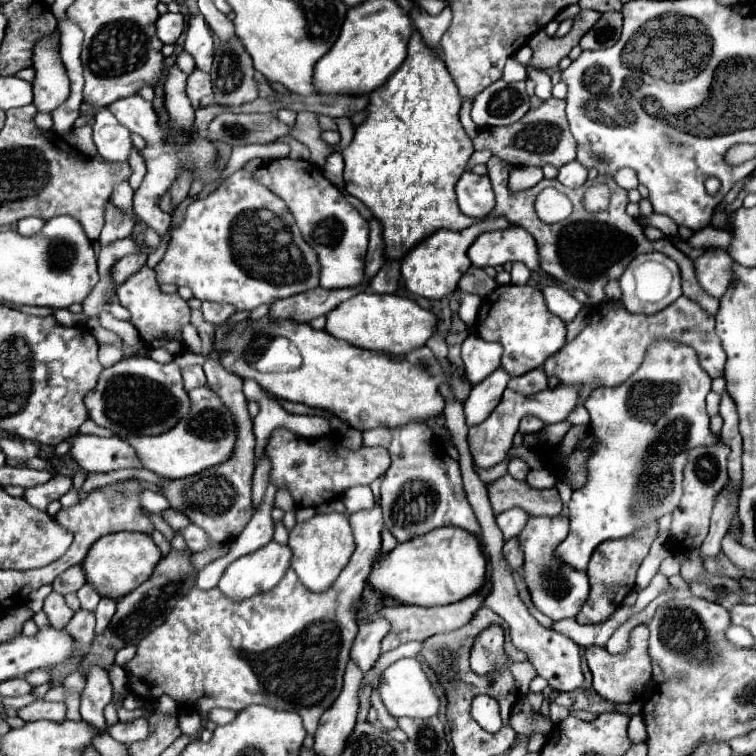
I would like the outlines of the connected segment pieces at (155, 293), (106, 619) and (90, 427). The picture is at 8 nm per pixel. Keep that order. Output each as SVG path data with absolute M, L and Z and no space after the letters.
M142 268L134 276L130 276L118 290L118 302L130 310L130 324L136 326L142 340L150 348L166 348L170 354L180 354L182 348L182 326L190 322L190 306L178 294L162 294L154 276L154 270Z
M102 598L94 612L96 614L96 634L104 632L104 628L110 624L114 612L116 612L116 602L112 598Z
M86 420L86 422L80 426L80 432L82 432L82 434L98 434L98 436L118 436L118 434L114 434L114 432L102 428L102 426L96 426L92 420Z

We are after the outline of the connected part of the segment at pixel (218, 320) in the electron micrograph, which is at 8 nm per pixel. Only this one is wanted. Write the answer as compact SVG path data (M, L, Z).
M204 302L202 304L202 314L210 324L224 324L232 314L236 312L236 308L232 304L216 304L216 302Z

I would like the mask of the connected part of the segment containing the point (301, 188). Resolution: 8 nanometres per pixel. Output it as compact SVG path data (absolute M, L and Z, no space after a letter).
M282 158L260 166L254 176L286 202L304 240L314 248L320 264L320 286L330 290L360 284L364 278L364 256L370 232L368 222L344 200L340 190L322 176L320 168L304 160Z

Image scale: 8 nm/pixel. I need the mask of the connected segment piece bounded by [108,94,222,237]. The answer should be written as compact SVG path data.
M128 96L120 98L114 104L108 106L110 112L118 118L122 126L126 126L130 132L140 134L146 140L146 148L140 150L140 156L144 156L146 162L146 176L142 186L134 192L134 214L146 222L156 234L163 237L171 224L171 215L160 210L158 202L160 196L166 194L166 190L174 184L174 178L178 178L184 170L192 172L194 180L200 180L204 186L216 184L222 176L222 168L218 166L220 154L218 148L212 140L200 136L200 132L172 132L172 128L162 126L156 110L152 108L150 102L146 102L142 96Z

